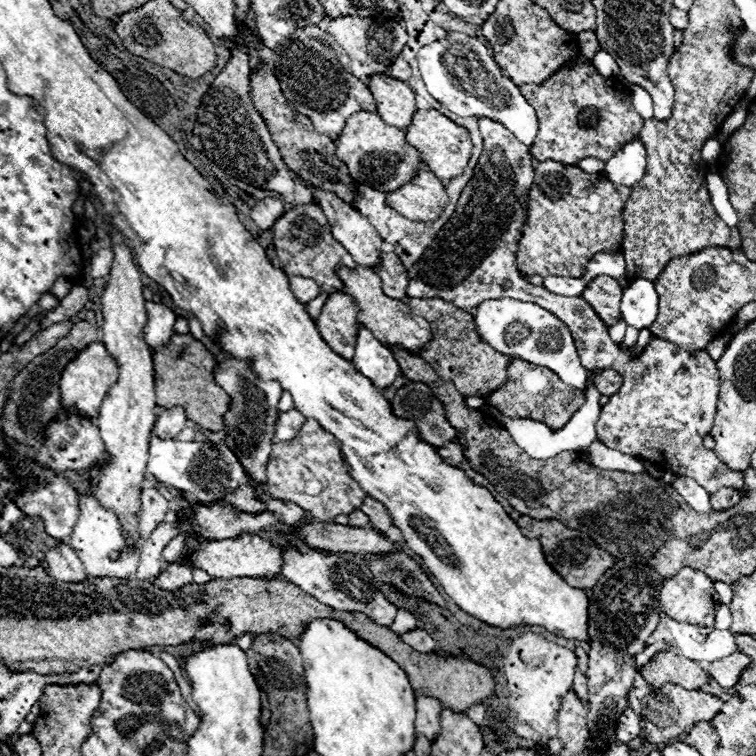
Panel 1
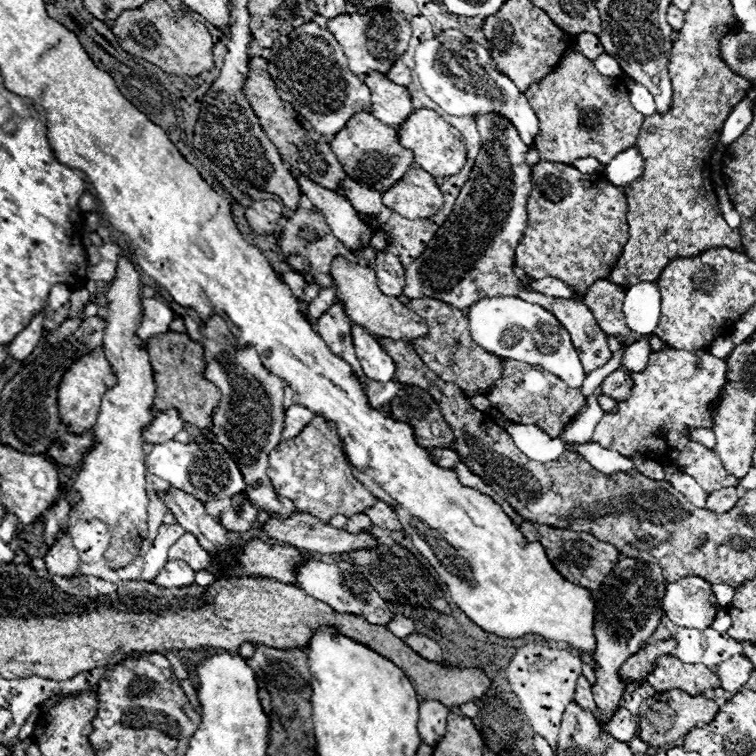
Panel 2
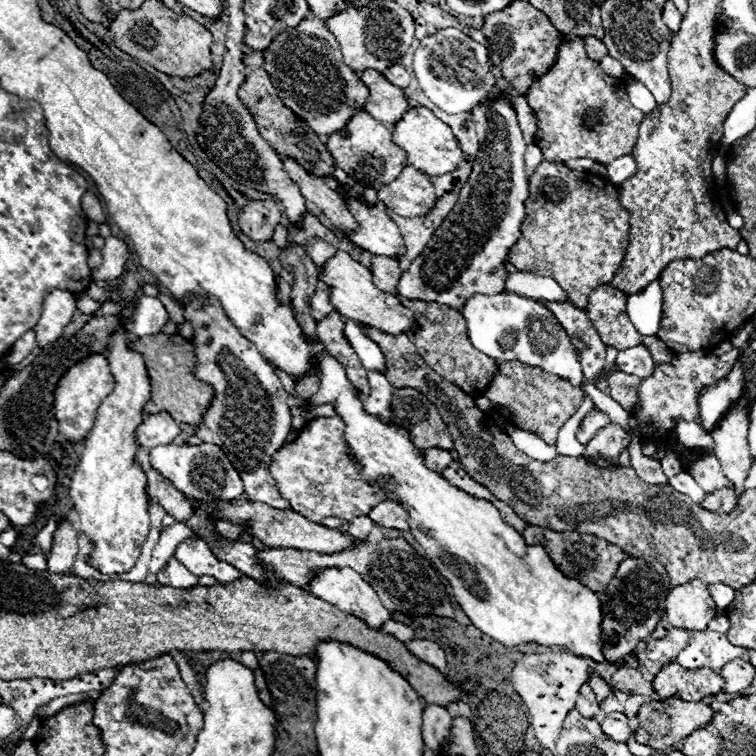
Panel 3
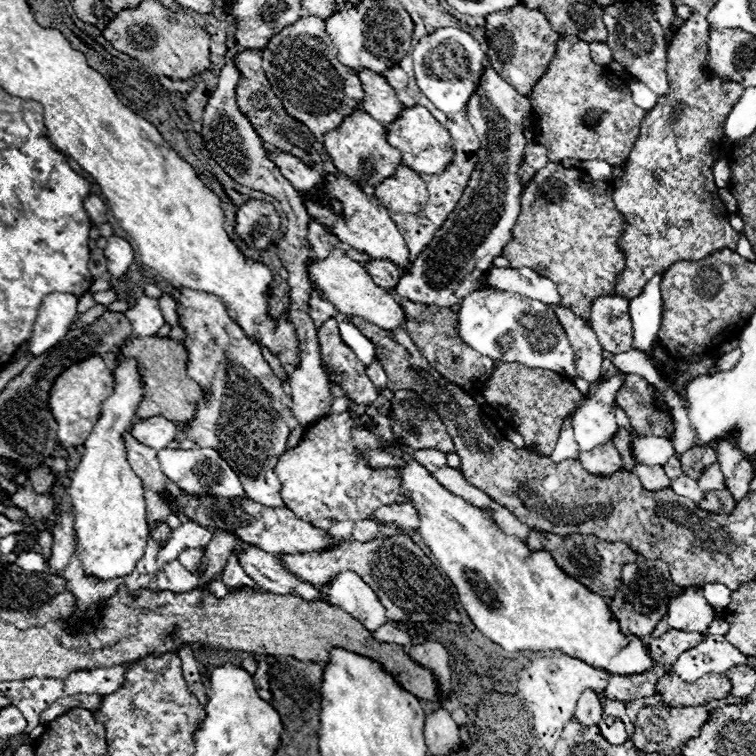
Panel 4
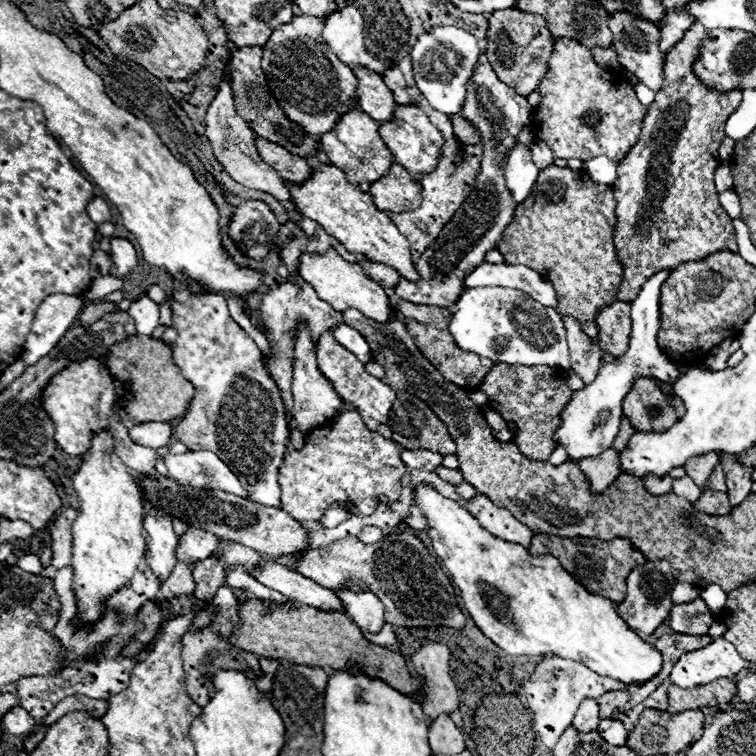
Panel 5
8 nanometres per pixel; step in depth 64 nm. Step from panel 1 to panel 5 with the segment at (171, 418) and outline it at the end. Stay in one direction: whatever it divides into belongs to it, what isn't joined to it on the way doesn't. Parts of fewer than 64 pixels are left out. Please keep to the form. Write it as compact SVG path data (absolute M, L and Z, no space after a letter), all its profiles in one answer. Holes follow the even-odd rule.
M138 422L130 430L130 438L146 448L166 448L172 440L172 424L170 422Z

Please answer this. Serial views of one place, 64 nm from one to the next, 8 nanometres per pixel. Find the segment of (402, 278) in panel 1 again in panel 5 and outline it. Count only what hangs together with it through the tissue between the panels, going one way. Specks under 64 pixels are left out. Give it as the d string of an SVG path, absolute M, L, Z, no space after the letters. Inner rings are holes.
M364 260L362 262L362 268L366 270L366 274L376 282L376 284L382 284L382 288L394 288L400 280L400 274L386 266L386 264L380 264L380 262L370 262L370 260Z

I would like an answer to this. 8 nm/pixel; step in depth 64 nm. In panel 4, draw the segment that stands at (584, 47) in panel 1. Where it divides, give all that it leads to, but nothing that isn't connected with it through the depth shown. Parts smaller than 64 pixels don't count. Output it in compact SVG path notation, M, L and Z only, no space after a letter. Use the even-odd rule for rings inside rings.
M590 42L588 48L590 48L590 56L592 56L592 60L596 64L606 66L612 60L612 52L610 52L610 48L606 44L602 44L602 42Z

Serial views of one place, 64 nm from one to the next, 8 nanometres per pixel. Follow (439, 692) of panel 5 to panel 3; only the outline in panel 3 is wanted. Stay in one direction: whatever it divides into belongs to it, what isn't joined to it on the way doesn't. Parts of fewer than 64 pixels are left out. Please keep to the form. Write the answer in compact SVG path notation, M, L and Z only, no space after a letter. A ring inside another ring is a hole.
M414 638L414 640L406 642L406 648L410 648L410 652L414 652L420 660L426 660L434 668L438 668L440 672L448 674L446 654L444 654L444 650L436 642L432 642L432 640L416 640Z

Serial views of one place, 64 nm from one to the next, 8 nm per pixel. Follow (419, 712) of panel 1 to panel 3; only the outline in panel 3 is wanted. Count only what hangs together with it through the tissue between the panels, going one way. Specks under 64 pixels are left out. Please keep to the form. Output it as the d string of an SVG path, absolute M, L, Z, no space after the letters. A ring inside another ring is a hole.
M426 704L422 710L422 738L424 744L438 754L444 742L450 740L452 716L444 706Z

